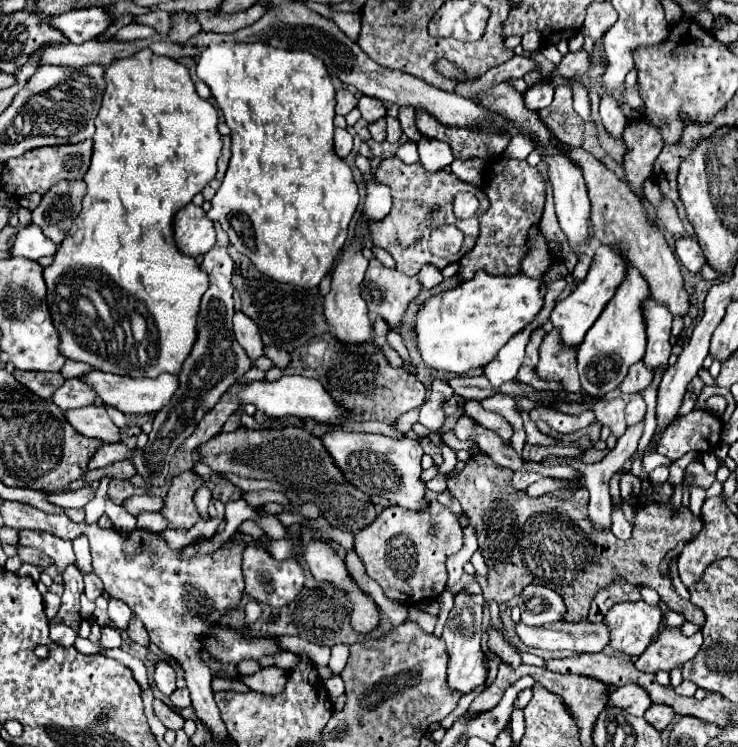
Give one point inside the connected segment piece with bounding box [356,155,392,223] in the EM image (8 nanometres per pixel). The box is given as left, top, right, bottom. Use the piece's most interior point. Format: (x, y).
(378, 202)

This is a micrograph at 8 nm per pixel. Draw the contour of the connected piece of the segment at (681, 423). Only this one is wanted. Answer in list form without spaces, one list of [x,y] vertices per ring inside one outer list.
[[[692,411],[688,415],[678,415],[678,419],[666,429],[658,453],[670,457],[672,461],[680,459],[688,451],[706,453],[714,449],[720,441],[722,423],[708,411]]]

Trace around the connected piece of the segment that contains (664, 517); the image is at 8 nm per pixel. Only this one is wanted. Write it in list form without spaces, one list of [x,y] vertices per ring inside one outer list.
[[[468,461],[466,467],[448,481],[448,491],[460,501],[470,525],[478,531],[480,553],[488,567],[488,587],[482,589],[484,599],[506,603],[520,595],[526,585],[548,585],[556,589],[566,603],[566,621],[582,621],[598,589],[616,577],[632,585],[648,585],[658,591],[668,609],[682,613],[686,621],[704,625],[704,613],[690,601],[682,601],[674,591],[668,575],[660,575],[660,561],[680,543],[692,541],[702,529],[702,521],[686,507],[672,513],[668,503],[638,505],[636,525],[628,541],[620,541],[612,531],[596,531],[588,521],[588,493],[548,493],[544,497],[528,497],[510,485],[512,471],[498,467],[494,461]]]

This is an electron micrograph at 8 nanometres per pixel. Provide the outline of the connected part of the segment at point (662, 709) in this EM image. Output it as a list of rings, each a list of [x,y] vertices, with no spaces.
[[[650,705],[650,709],[644,713],[644,717],[646,717],[646,721],[652,725],[652,727],[656,727],[658,731],[664,731],[666,729],[666,725],[674,719],[674,711],[670,709],[670,707],[666,707],[666,705]]]

